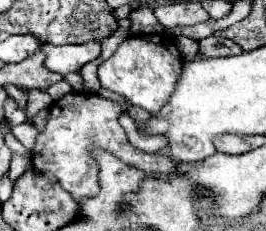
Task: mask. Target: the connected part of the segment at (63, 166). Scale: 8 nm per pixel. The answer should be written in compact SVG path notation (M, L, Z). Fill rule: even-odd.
M87 92L67 94L61 100L55 100L49 110L49 122L45 130L39 132L37 142L33 146L33 168L41 174L53 176L61 184L61 188L65 188L77 202L89 196L97 196L99 192L99 182L97 182L99 170L87 152L87 146L91 142L97 142L99 146L103 146L107 152L111 152L119 160L129 162L143 172L149 172L149 174L179 172L171 158L165 158L163 154L147 154L147 152L135 150L129 144L125 130L117 122L121 110L123 108L119 104L105 100L97 94L87 94Z

